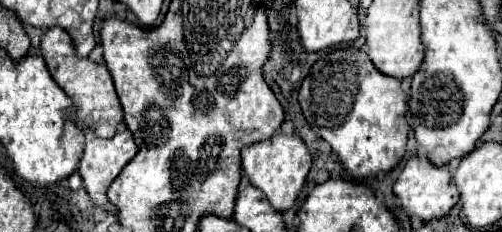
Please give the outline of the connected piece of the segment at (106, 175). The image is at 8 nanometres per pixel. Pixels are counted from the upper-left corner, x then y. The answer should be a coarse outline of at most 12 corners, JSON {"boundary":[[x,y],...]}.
{"boundary":[[85,131],[79,165],[93,203],[115,213],[107,189],[137,155],[133,133]]}

